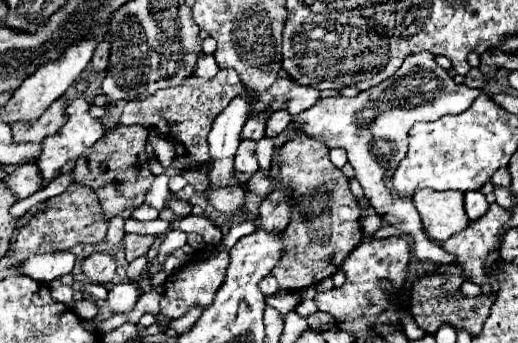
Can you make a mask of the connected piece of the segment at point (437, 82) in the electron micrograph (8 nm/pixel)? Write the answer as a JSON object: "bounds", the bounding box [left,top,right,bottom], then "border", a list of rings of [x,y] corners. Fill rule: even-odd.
{"bounds":[293,51,479,263],"border":[[[421,51],[409,55],[403,65],[395,71],[393,77],[383,83],[361,91],[357,97],[327,97],[319,99],[309,111],[303,111],[293,117],[293,127],[305,131],[307,135],[319,139],[327,147],[341,147],[347,151],[349,163],[357,173],[367,199],[373,209],[383,215],[383,219],[395,225],[412,239],[412,254],[421,261],[437,263],[437,244],[430,241],[423,230],[417,209],[409,197],[389,197],[389,189],[383,185],[383,177],[389,165],[387,161],[401,159],[407,153],[407,131],[417,121],[435,121],[441,115],[465,111],[479,89],[467,85],[457,85],[447,69],[441,69],[435,61],[435,55]]]}

